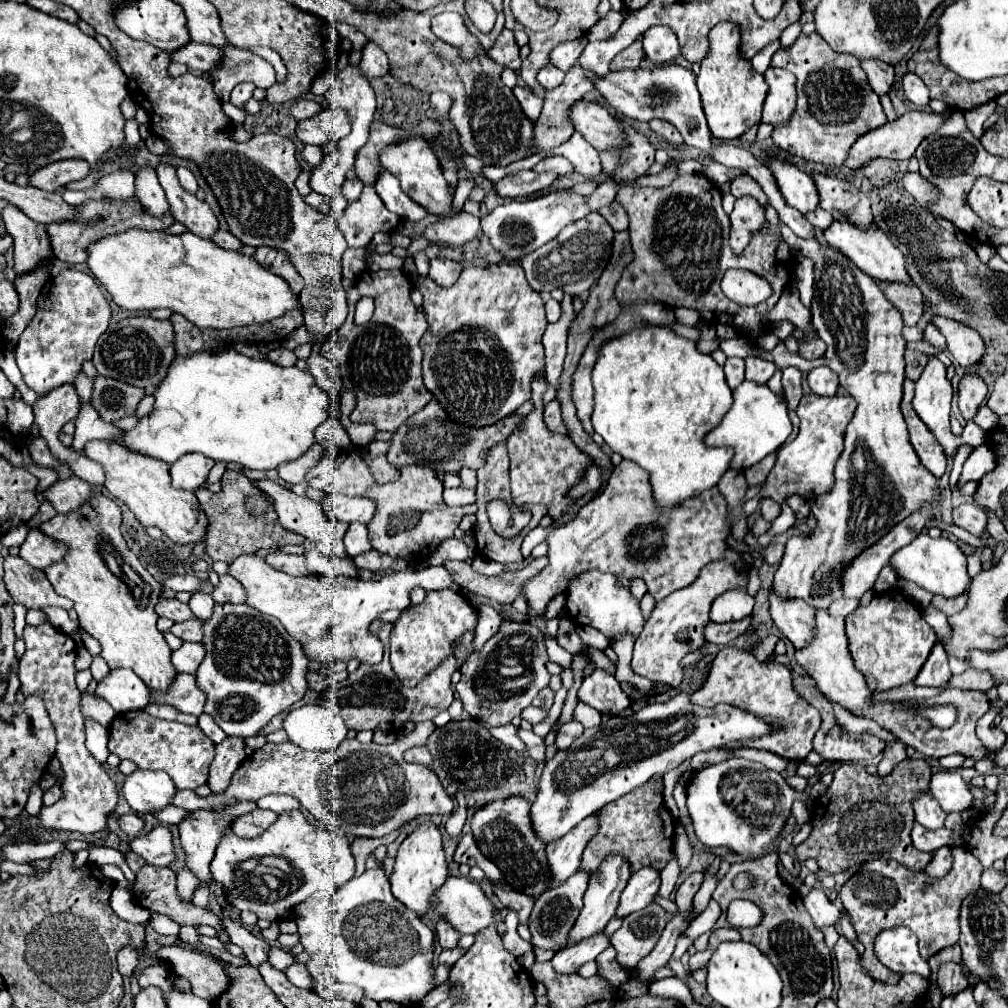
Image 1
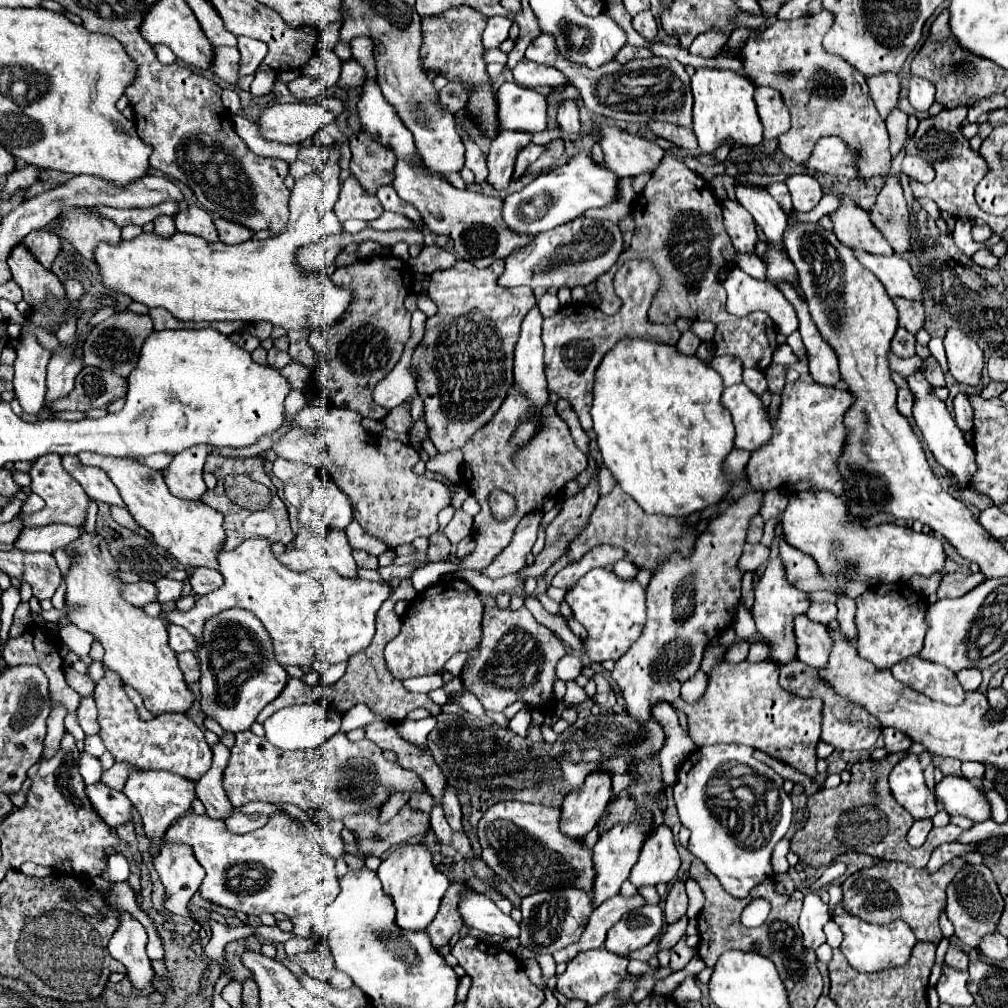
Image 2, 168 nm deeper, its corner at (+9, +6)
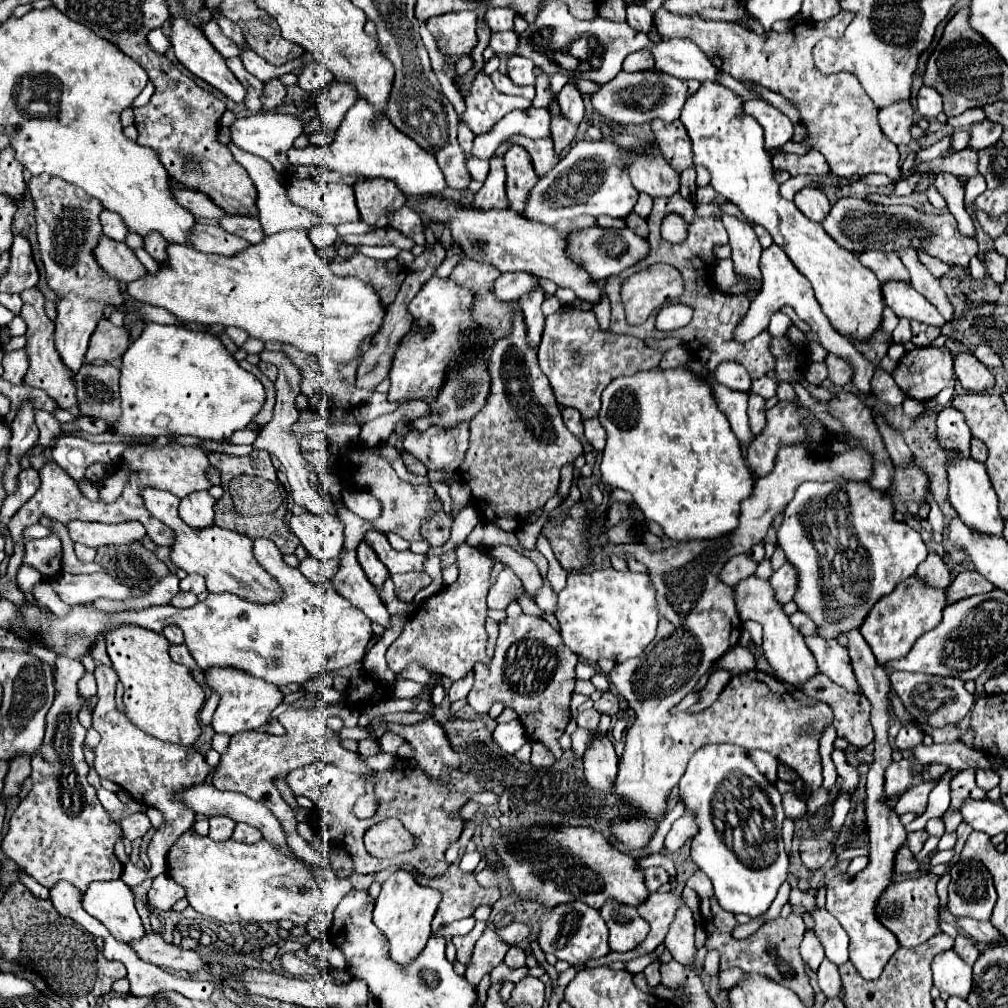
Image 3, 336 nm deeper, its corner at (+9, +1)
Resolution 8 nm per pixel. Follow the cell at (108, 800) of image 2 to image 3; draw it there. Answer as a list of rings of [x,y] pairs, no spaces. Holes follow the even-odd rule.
[[[133,812],[119,818],[119,826],[123,830],[123,838],[135,840],[135,838],[141,838],[151,828],[151,822],[145,812]]]

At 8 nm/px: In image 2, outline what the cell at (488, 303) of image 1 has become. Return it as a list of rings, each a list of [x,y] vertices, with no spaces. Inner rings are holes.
[[[457,259],[451,269],[431,273],[427,293],[439,311],[427,319],[425,337],[413,353],[413,367],[419,371],[417,391],[425,403],[429,439],[439,453],[461,449],[497,413],[513,383],[513,351],[521,321],[537,299],[531,287],[499,287],[497,277],[503,269],[505,261],[477,269]]]

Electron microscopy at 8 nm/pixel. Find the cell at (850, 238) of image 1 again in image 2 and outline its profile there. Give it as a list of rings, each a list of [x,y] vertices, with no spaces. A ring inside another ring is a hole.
[[[855,251],[855,257],[883,283],[891,299],[903,297],[909,301],[923,301],[923,287],[919,279],[901,257],[871,257],[871,253],[859,251]]]

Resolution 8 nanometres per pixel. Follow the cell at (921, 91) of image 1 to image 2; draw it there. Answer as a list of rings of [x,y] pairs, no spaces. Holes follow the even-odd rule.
[[[913,77],[909,87],[909,101],[917,111],[927,111],[935,101],[935,85],[923,77]]]

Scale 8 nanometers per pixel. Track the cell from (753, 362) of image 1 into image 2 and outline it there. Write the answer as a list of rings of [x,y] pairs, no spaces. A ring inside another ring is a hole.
[[[745,369],[745,371],[743,371],[743,383],[745,383],[757,397],[761,397],[761,395],[767,391],[765,375],[763,375],[763,371],[759,371],[759,369]]]

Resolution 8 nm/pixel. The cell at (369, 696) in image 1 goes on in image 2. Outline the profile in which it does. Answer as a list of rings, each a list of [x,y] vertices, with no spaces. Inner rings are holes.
[[[403,579],[397,587],[393,587],[393,595],[383,601],[383,605],[381,605],[381,609],[379,609],[379,613],[377,613],[377,633],[375,633],[371,645],[369,645],[365,651],[361,651],[361,653],[357,653],[357,655],[353,655],[353,657],[349,659],[349,665],[347,665],[345,675],[333,685],[333,689],[325,689],[325,687],[321,687],[321,685],[317,685],[317,687],[307,687],[301,679],[289,679],[289,683],[287,683],[287,687],[283,689],[283,693],[281,693],[275,701],[271,701],[271,703],[259,713],[257,721],[259,721],[259,723],[265,723],[275,711],[279,711],[279,709],[283,709],[283,707],[297,705],[297,703],[315,703],[315,701],[333,701],[333,707],[335,707],[339,713],[349,711],[349,709],[351,709],[353,705],[357,705],[357,703],[365,703],[373,713],[377,713],[379,717],[383,717],[383,719],[387,719],[387,721],[391,721],[391,723],[401,723],[401,721],[403,721],[413,709],[417,709],[417,707],[425,707],[425,709],[431,711],[431,715],[439,715],[439,713],[441,713],[441,707],[435,705],[429,695],[421,695],[421,693],[411,693],[411,691],[407,691],[407,689],[401,685],[401,681],[397,681],[397,679],[389,673],[387,663],[385,663],[385,659],[383,659],[383,649],[385,649],[385,645],[389,643],[389,639],[393,639],[395,635],[399,635],[399,629],[401,629],[401,617],[397,617],[397,613],[393,611],[393,609],[395,609],[395,603],[397,603],[397,601],[411,601],[413,597],[415,597],[415,587],[411,585],[409,579]]]

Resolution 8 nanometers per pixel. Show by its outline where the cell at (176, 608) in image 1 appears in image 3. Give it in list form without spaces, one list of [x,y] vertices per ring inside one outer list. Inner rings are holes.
[[[61,572],[53,580],[53,588],[59,598],[71,606],[85,604],[95,598],[109,598],[109,600],[129,600],[135,598],[137,590],[131,586],[123,586],[115,582],[109,574],[91,574],[91,576],[75,576],[69,572]]]

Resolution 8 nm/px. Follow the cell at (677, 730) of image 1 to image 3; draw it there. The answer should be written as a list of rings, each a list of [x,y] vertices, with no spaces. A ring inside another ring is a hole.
[[[577,728],[573,734],[571,734],[571,750],[575,758],[583,758],[583,754],[587,752],[587,746],[591,746],[591,730]]]

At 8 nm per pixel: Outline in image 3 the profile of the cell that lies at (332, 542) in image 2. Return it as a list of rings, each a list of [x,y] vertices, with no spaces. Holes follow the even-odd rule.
[[[343,550],[339,554],[339,570],[333,576],[333,586],[353,606],[363,610],[371,622],[377,622],[385,628],[389,626],[389,612],[379,600],[377,588],[369,582],[369,578],[365,578],[355,550]]]

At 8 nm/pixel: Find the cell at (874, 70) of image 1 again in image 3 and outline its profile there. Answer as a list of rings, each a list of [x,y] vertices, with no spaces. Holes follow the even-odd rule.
[[[909,100],[895,102],[879,110],[879,126],[883,134],[897,146],[911,142],[911,134],[909,134],[911,124],[913,124],[913,108]]]

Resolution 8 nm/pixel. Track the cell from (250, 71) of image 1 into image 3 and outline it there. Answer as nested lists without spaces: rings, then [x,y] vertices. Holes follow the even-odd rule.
[[[279,78],[267,80],[265,88],[263,88],[263,98],[261,98],[263,110],[277,108],[283,102],[283,96],[285,96],[285,86],[281,84],[281,80]]]

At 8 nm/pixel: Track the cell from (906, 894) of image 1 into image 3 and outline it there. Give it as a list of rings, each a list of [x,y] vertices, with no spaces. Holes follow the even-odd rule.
[[[923,874],[917,880],[901,880],[901,882],[891,882],[887,886],[887,892],[883,892],[877,900],[877,918],[887,930],[895,934],[901,946],[913,948],[935,934],[941,934],[939,928],[939,898],[935,892],[935,884],[939,882],[937,874]]]

